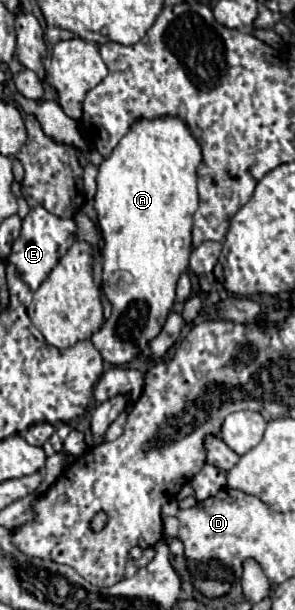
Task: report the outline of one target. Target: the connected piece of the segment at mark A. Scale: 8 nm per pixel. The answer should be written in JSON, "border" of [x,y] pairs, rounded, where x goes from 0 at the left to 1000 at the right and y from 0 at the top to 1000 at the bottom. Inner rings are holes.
{"border":[[[539,190],[519,197],[478,193],[464,197],[444,213],[410,226],[410,233],[390,239],[390,246],[376,249],[376,256],[363,256],[329,282],[329,318],[322,318],[322,344],[336,351],[336,367],[342,367],[346,389],[356,390],[356,407],[346,411],[349,421],[349,482],[363,485],[363,492],[376,495],[376,521],[349,531],[349,538],[336,544],[322,544],[308,551],[315,567],[336,574],[336,580],[349,584],[356,593],[376,597],[424,597],[437,590],[451,590],[458,584],[471,584],[478,577],[492,577],[498,564],[546,544],[586,495],[593,495],[593,469],[600,459],[614,452],[614,446],[634,443],[641,436],[641,416],[651,411],[647,377],[654,367],[654,351],[675,341],[675,321],[668,321],[668,272],[681,266],[681,239],[661,230],[661,223],[647,220],[647,210],[627,203],[627,197],[600,193],[600,190]]]}

